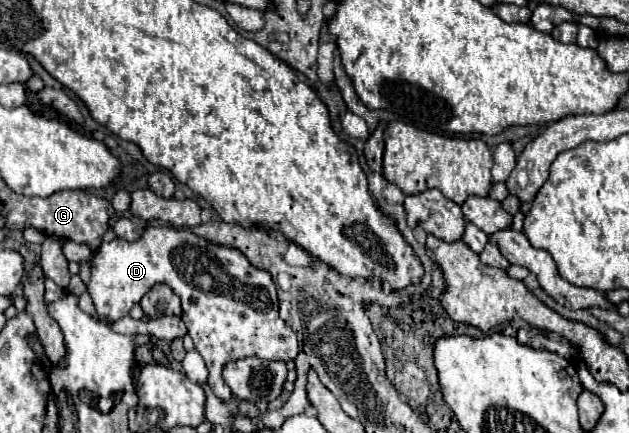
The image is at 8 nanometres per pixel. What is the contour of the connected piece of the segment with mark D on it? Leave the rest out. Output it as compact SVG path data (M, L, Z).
M148 226L136 242L126 242L122 238L116 238L112 242L100 244L96 254L92 256L92 278L88 284L88 294L92 296L96 314L106 316L110 320L120 320L158 282L168 284L174 290L174 294L182 300L182 320L188 328L190 338L194 340L196 350L200 352L200 356L208 366L210 372L208 384L212 386L212 390L220 400L232 398L230 388L222 380L222 368L226 362L248 358L248 356L288 362L298 356L296 334L288 326L288 322L284 322L278 314L278 296L270 272L254 268L240 250L220 246L214 242L208 244L204 238L192 234L188 228Z

